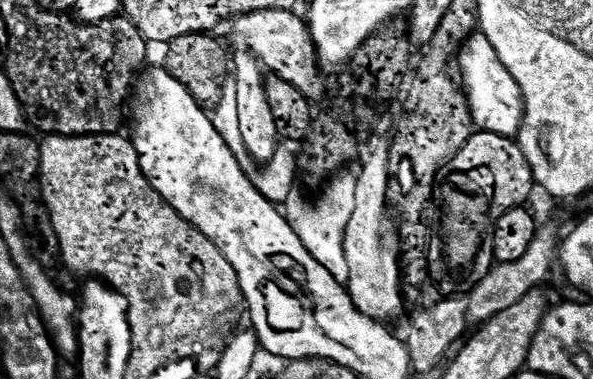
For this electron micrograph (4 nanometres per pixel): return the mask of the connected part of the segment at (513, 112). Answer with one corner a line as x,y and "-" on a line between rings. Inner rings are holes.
473,35
461,44
458,50
458,77
464,94
468,96
473,126
485,133
515,138
524,122
522,91
514,75
506,71
506,63
498,59
498,51
494,51
490,39

